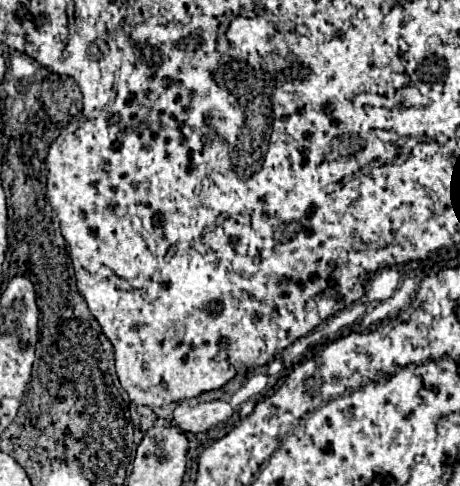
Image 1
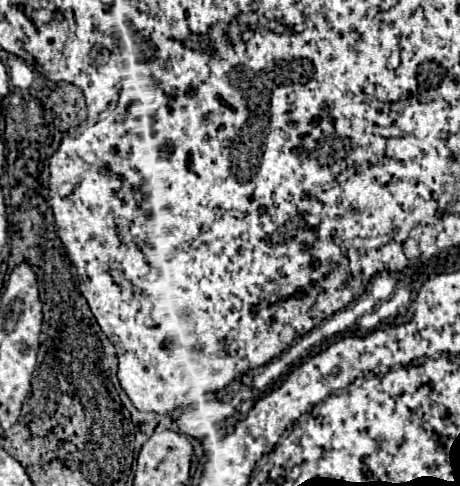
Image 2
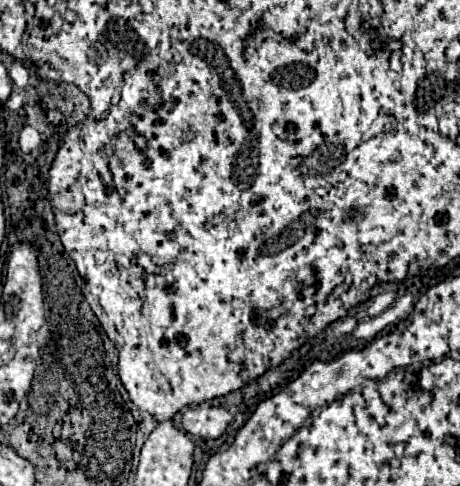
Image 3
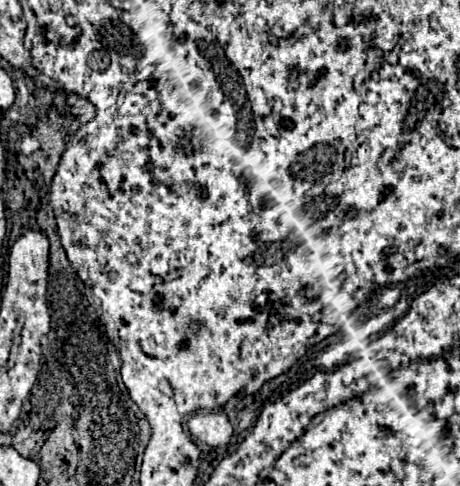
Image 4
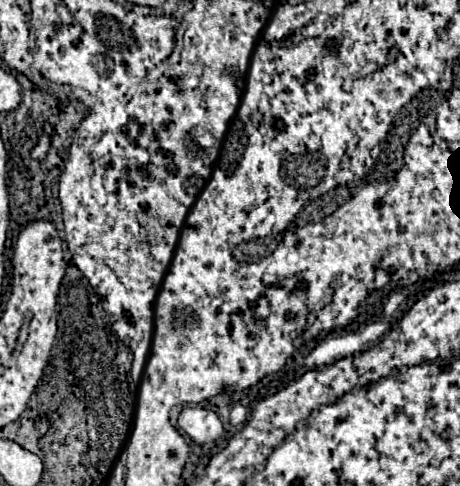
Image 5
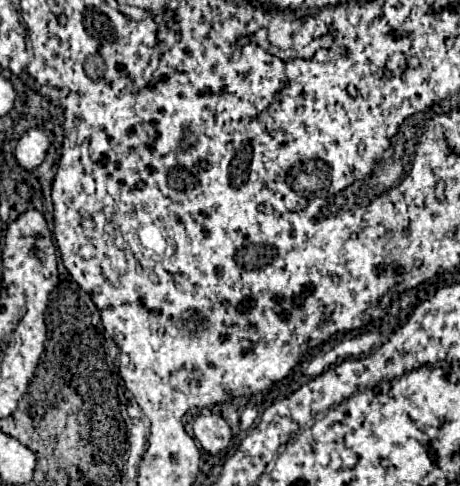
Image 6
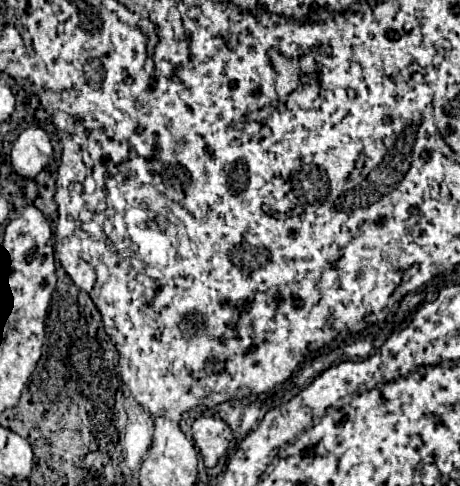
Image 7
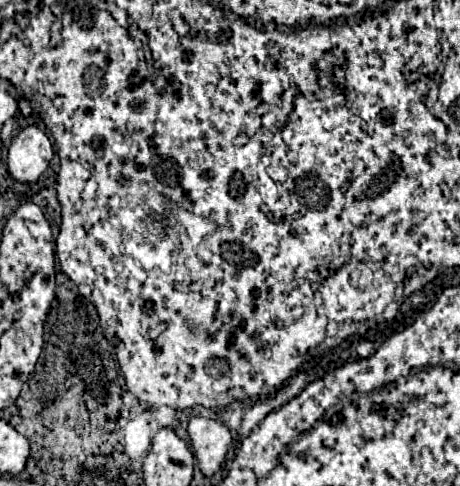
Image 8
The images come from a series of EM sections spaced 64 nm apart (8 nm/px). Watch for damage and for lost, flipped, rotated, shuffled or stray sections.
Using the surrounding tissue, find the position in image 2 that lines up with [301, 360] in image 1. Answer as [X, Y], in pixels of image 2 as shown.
[301, 357]

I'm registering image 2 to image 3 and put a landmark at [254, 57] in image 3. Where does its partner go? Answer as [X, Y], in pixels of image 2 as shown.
[254, 54]

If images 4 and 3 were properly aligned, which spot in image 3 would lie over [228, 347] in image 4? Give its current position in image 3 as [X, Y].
[226, 343]

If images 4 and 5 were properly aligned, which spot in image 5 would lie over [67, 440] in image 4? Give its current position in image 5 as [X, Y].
[72, 439]

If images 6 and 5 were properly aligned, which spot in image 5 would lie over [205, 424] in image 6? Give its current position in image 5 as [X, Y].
[194, 420]

